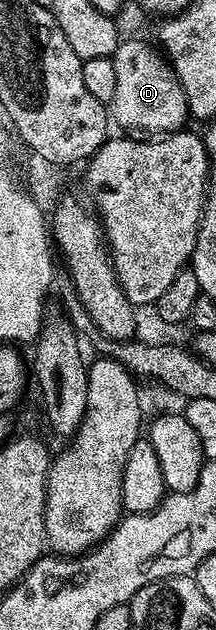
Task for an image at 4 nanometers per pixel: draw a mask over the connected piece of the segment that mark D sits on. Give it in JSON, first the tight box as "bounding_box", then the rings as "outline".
{"bounding_box":[109,38,189,140],"outline":[[[142,38],[122,40],[111,61],[116,74],[115,97],[109,104],[114,121],[130,139],[150,140],[166,134],[173,134],[186,126],[189,119],[189,106],[186,94],[178,83],[177,74],[169,65],[160,50],[154,49]]]}

